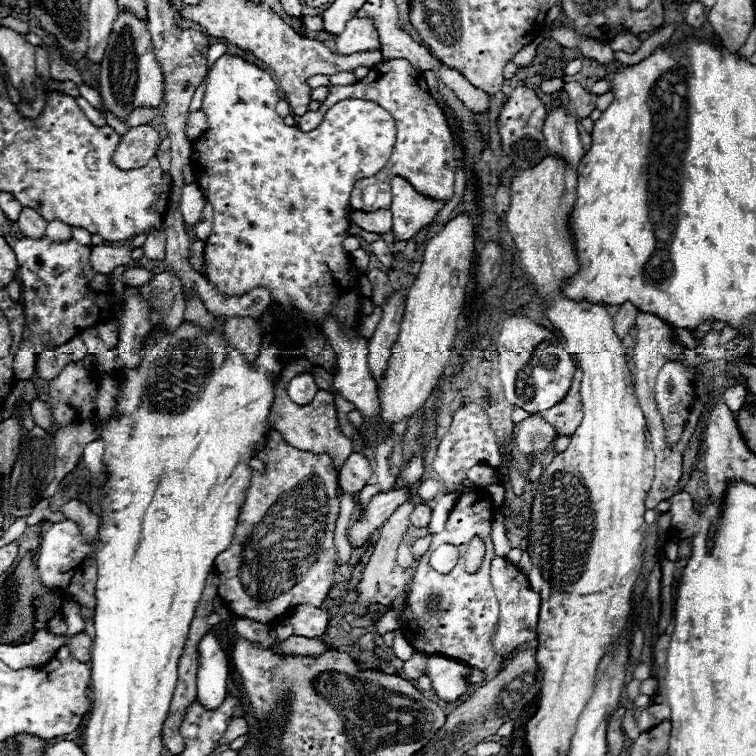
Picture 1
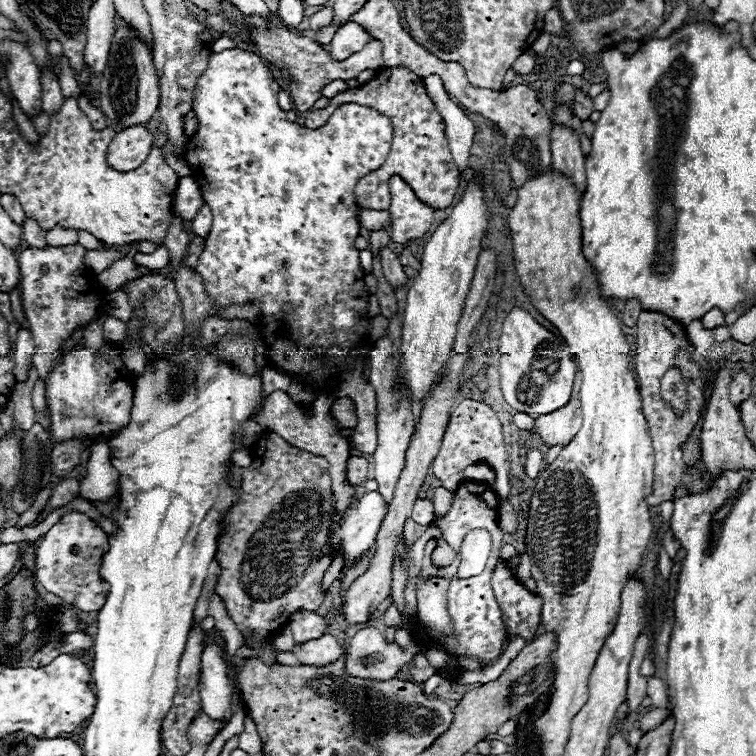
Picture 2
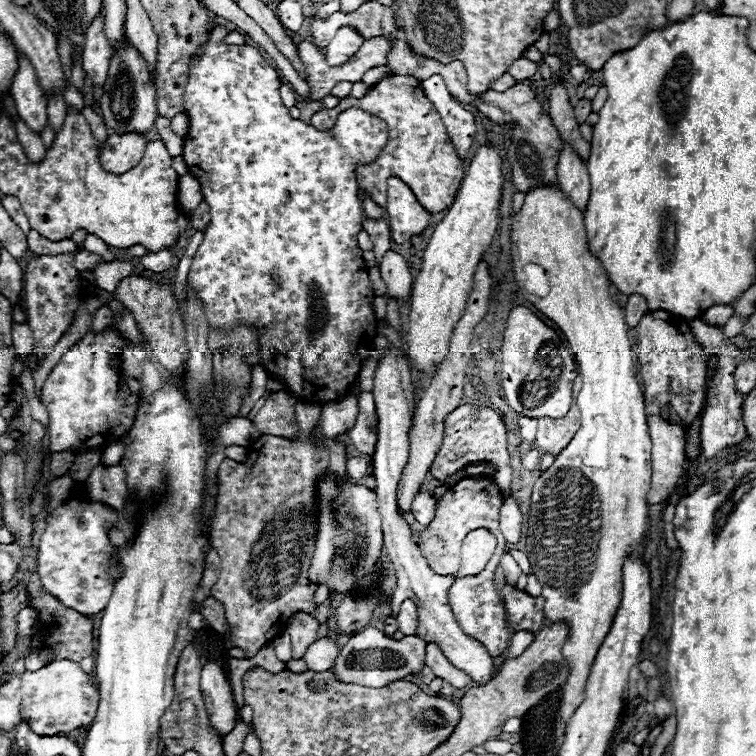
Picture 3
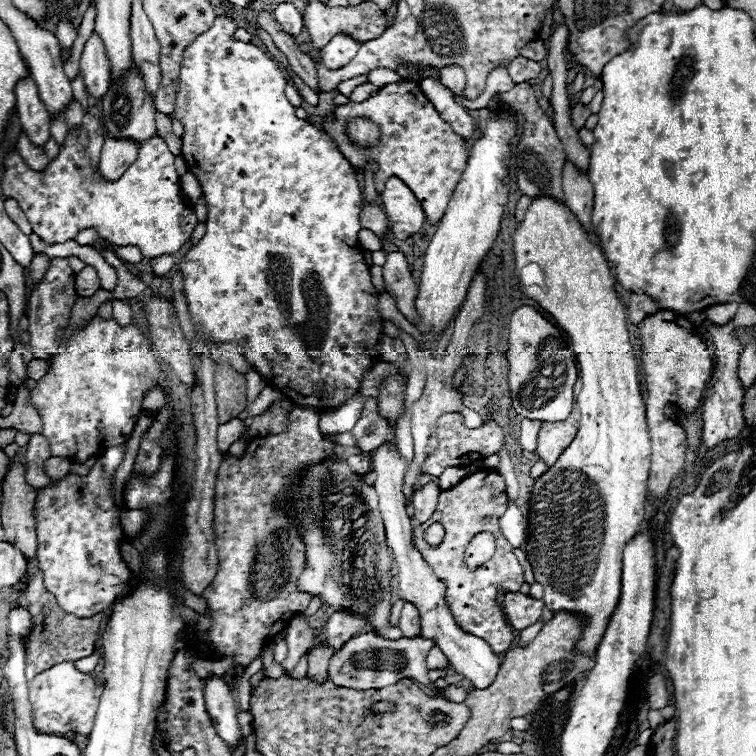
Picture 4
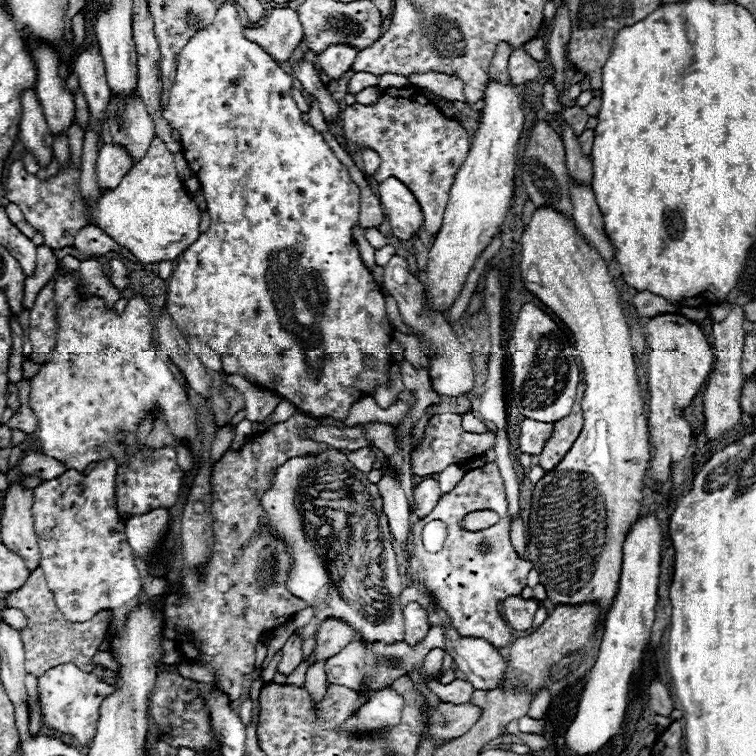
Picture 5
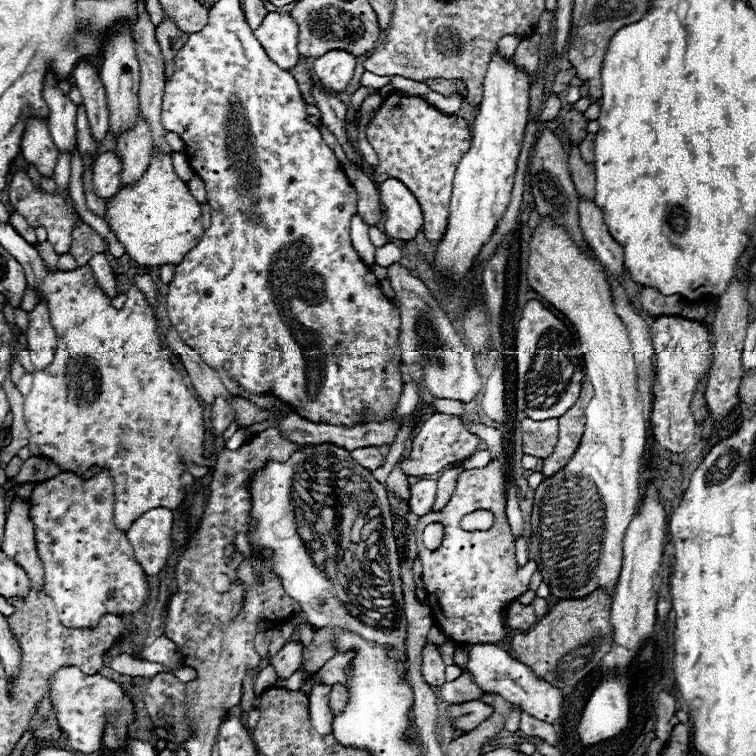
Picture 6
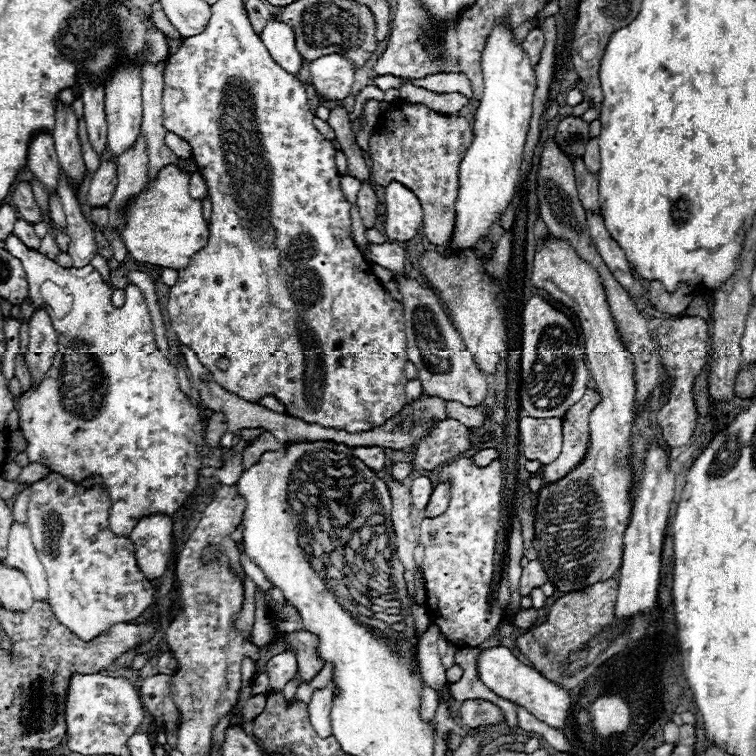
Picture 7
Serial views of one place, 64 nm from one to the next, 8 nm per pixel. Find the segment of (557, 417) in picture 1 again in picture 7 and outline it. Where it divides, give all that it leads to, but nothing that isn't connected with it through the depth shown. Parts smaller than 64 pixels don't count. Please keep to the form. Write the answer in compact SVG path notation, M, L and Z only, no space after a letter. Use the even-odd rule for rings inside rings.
M588 388L580 402L576 402L562 418L562 450L560 456L542 468L542 478L546 482L556 482L562 478L572 466L576 466L586 452L588 444L588 416L592 406L600 400L598 392Z

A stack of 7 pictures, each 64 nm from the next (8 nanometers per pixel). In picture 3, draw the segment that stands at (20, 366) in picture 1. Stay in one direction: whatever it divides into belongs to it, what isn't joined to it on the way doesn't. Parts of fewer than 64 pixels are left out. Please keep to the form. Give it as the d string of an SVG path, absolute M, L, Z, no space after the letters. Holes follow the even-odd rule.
M14 324L14 334L12 334L12 348L14 352L24 360L28 354L32 354L34 340L30 334L30 328L26 324Z

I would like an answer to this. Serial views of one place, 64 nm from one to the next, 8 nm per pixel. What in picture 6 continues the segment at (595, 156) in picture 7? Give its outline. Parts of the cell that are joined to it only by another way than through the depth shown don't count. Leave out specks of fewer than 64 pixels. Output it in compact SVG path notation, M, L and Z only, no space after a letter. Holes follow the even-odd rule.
M586 134L586 138L580 142L580 152L582 152L582 158L586 162L594 162L594 134Z

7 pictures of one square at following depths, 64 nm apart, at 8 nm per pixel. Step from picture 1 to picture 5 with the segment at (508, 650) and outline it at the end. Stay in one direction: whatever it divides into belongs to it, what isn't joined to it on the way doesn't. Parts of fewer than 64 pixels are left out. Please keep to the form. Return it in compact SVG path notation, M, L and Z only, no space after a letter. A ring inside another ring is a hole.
M508 596L502 602L502 614L510 628L528 630L532 626L534 614L538 610L538 600L524 600L520 596Z

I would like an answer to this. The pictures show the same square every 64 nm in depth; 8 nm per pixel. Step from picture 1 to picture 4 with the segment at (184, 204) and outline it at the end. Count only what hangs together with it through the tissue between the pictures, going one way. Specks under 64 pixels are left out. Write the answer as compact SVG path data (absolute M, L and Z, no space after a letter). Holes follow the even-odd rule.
M190 172L184 174L184 176L180 176L180 188L182 188L184 200L190 202L190 204L196 204L202 198L202 188L200 188L196 176L190 174Z

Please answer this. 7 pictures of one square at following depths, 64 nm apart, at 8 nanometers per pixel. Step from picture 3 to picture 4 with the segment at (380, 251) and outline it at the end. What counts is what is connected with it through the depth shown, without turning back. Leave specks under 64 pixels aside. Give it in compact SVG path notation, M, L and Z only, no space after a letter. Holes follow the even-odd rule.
M364 204L362 214L360 214L360 224L368 230L372 230L380 240L386 236L388 232L388 218L386 214L380 210L380 206L368 206Z

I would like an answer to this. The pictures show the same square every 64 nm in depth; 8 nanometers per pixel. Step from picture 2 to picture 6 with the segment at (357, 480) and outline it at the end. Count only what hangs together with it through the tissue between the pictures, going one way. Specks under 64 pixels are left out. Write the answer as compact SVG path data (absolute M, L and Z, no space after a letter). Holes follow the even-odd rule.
M376 446L352 450L350 456L352 456L360 466L364 466L366 470L376 470L376 468L380 468L382 462L384 462L384 456L380 454L380 450L378 450Z

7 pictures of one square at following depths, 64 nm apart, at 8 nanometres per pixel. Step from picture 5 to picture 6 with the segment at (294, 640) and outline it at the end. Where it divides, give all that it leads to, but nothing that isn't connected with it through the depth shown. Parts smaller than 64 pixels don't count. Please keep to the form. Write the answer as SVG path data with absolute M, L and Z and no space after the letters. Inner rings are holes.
M288 642L270 662L276 668L278 678L290 678L302 666L302 646L298 642Z

